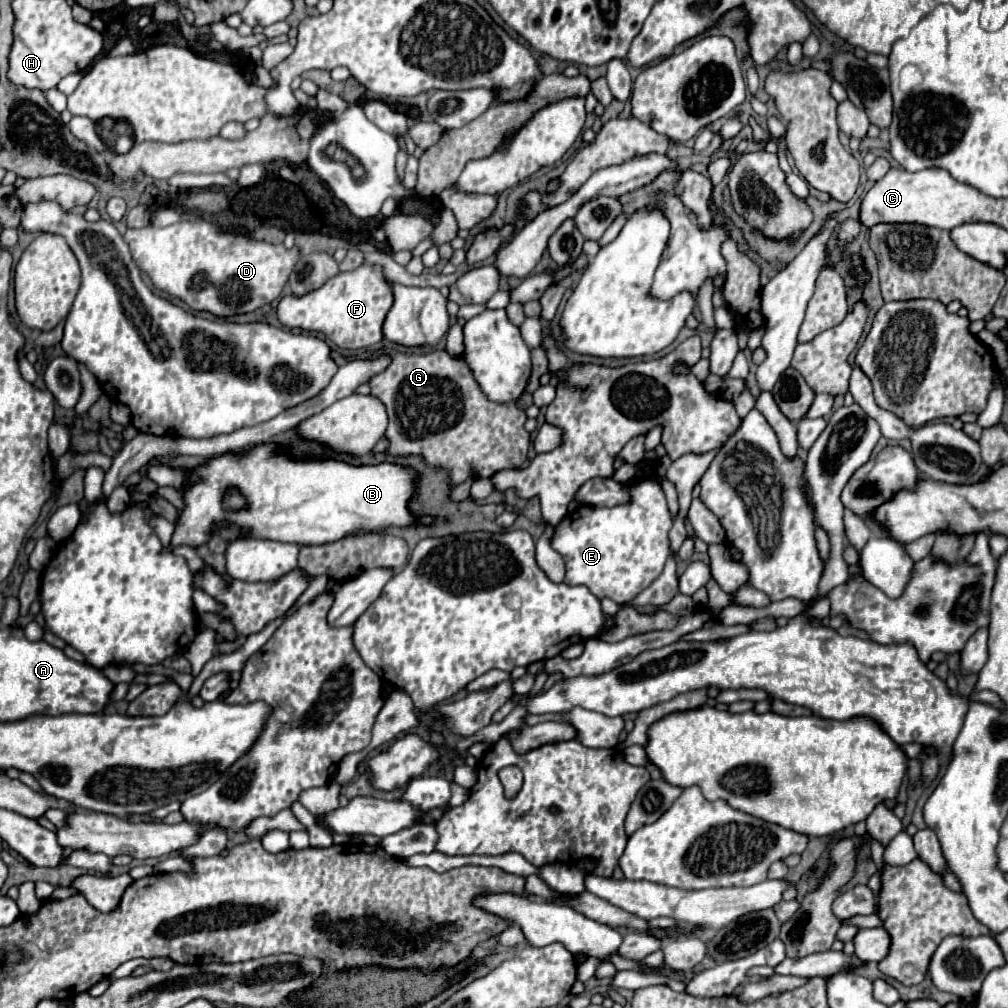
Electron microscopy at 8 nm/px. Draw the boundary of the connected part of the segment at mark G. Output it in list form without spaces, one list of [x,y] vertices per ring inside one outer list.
[[[381,348],[373,352],[373,358],[381,354],[389,354],[391,364],[367,384],[371,388],[371,396],[385,404],[389,416],[389,426],[385,430],[385,438],[389,440],[385,452],[389,456],[421,456],[427,466],[443,468],[449,474],[453,486],[463,484],[471,476],[491,478],[499,470],[519,468],[527,460],[531,438],[523,428],[527,420],[525,410],[521,410],[515,400],[503,404],[491,402],[481,392],[471,368],[463,358],[453,358],[445,350],[433,350],[429,354],[403,354],[393,348]]]

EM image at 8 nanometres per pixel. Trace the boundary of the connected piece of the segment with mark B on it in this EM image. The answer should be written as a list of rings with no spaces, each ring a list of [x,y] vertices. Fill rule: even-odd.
[[[257,446],[253,448],[251,452],[247,452],[245,456],[237,458],[237,456],[221,456],[221,458],[215,458],[211,460],[209,464],[201,466],[201,468],[193,468],[193,480],[195,480],[195,486],[191,486],[189,490],[183,492],[185,496],[185,510],[181,512],[181,518],[179,518],[179,524],[175,528],[175,534],[173,534],[173,544],[171,546],[179,546],[179,544],[187,544],[187,546],[201,546],[209,540],[211,536],[211,524],[213,522],[219,522],[219,520],[225,520],[225,522],[235,522],[243,528],[247,528],[247,536],[253,536],[253,538],[269,538],[269,540],[279,540],[279,542],[295,542],[295,544],[301,544],[301,546],[319,546],[319,544],[329,544],[329,542],[337,542],[345,536],[355,536],[355,534],[363,534],[363,532],[379,532],[387,526],[409,526],[415,520],[415,516],[407,510],[407,502],[411,500],[413,496],[413,480],[415,480],[415,472],[411,468],[401,468],[401,466],[395,466],[395,464],[377,464],[377,466],[351,466],[351,464],[345,464],[345,462],[339,462],[339,460],[303,460],[303,462],[297,462],[297,460],[291,460],[285,452],[281,452],[277,446]],[[229,486],[237,486],[245,496],[247,496],[247,508],[241,510],[241,512],[225,512],[223,506],[221,506],[221,498],[223,498],[223,492],[229,488]]]

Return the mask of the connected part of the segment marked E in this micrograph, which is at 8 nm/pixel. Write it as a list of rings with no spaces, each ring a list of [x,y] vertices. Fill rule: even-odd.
[[[659,460],[647,462],[649,472],[627,484],[627,488],[633,488],[631,502],[611,508],[579,506],[557,524],[551,544],[565,560],[565,584],[581,584],[597,598],[611,598],[617,604],[627,604],[659,578],[671,554],[669,530],[673,526],[673,516],[657,480],[657,464]]]

